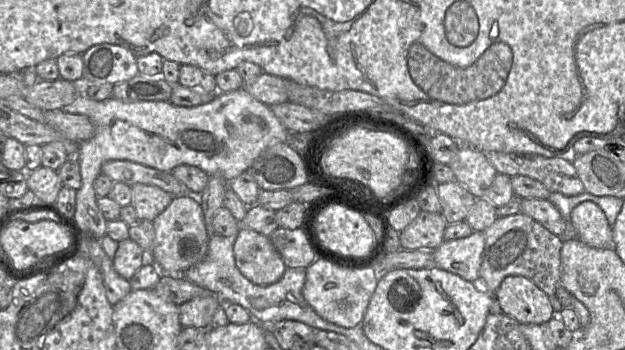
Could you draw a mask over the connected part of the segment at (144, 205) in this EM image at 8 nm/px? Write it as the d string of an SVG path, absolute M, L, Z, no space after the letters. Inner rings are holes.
M146 184L132 185L131 205L140 220L154 221L172 202L173 197L163 189Z

